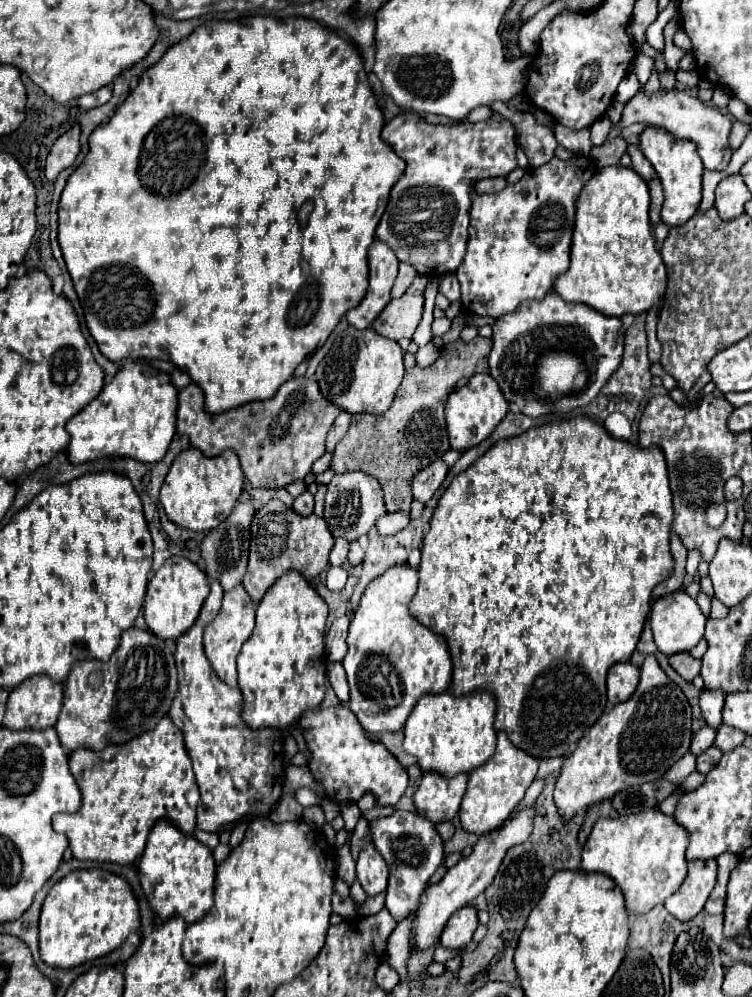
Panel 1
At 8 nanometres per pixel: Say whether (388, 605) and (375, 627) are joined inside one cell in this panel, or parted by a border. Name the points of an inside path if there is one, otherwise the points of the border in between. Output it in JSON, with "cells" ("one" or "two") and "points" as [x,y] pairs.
{"cells":"one","points":[[382,619]]}

